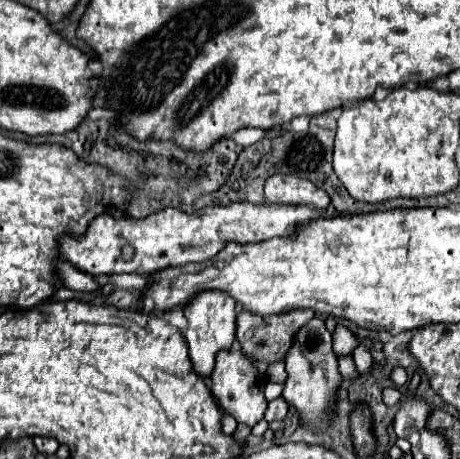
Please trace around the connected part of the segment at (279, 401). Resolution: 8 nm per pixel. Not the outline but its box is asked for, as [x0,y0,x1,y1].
[265,397,289,423]

